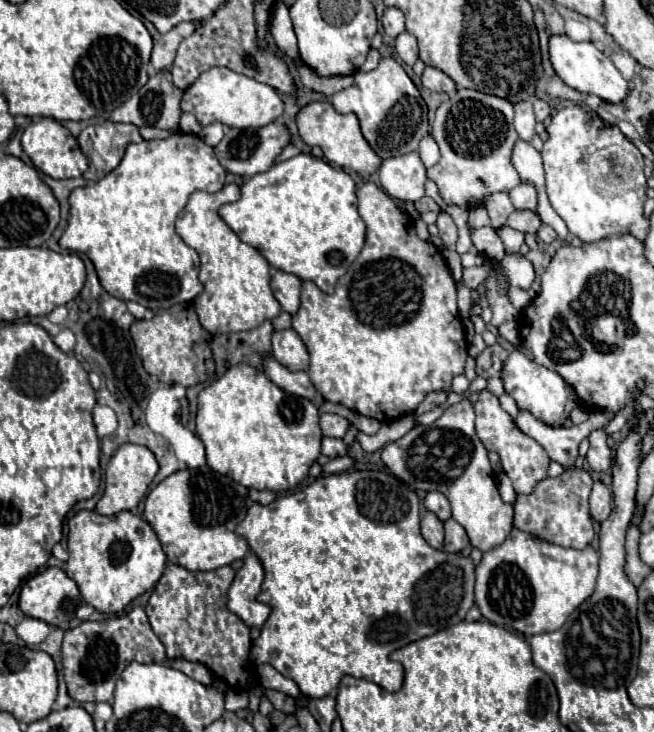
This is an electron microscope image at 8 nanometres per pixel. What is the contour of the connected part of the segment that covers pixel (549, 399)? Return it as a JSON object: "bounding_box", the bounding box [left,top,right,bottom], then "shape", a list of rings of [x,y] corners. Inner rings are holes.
{"bounding_box":[501,345,579,427],"shape":[[[519,345],[509,353],[507,361],[503,363],[501,379],[505,385],[505,393],[515,399],[515,403],[521,411],[529,411],[533,417],[541,419],[543,423],[547,423],[551,427],[561,427],[565,423],[565,419],[569,417],[571,409],[575,409],[579,405],[573,387],[569,387],[555,371],[549,371],[547,367],[531,361],[521,351]]]}

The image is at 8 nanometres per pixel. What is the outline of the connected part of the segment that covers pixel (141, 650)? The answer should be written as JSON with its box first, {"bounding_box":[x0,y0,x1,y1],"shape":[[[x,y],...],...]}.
{"bounding_box":[63,607,165,701],"shape":[[[133,607],[127,615],[109,617],[105,621],[83,621],[79,627],[65,631],[63,637],[63,677],[69,695],[79,701],[113,701],[115,681],[131,663],[163,663],[165,647],[153,633],[149,619],[141,607]]]}

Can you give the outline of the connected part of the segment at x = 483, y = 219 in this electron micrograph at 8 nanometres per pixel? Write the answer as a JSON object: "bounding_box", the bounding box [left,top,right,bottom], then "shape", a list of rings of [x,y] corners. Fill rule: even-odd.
{"bounding_box":[469,209,489,227],"shape":[[[471,209],[469,211],[469,227],[483,227],[483,223],[489,223],[489,215],[485,209]]]}

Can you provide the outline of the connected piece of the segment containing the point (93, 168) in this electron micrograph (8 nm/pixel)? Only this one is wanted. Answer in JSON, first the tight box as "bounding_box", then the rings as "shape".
{"bounding_box":[77,121,143,181],"shape":[[[103,121],[85,127],[77,141],[83,155],[89,159],[89,167],[83,177],[87,181],[99,181],[119,165],[127,145],[141,143],[143,137],[133,124]]]}

